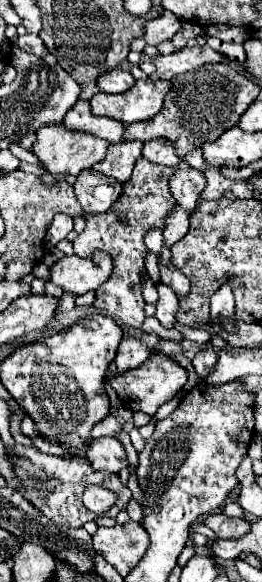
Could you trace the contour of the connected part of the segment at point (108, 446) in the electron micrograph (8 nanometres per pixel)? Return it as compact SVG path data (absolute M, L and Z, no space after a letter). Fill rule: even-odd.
M98 438L88 444L86 458L90 460L94 470L108 470L108 472L120 472L128 466L126 450L120 444L118 438Z

